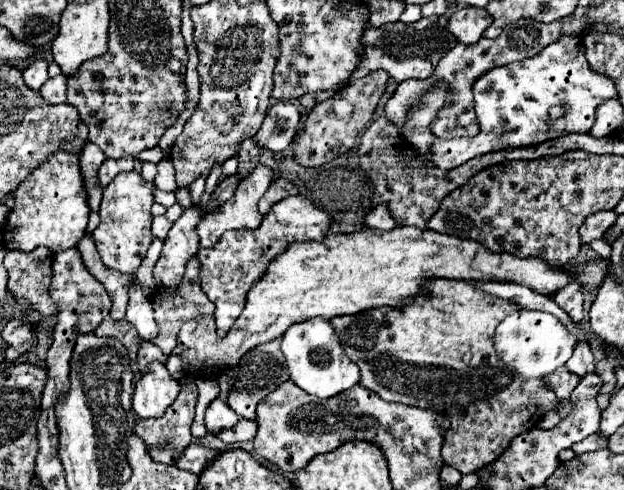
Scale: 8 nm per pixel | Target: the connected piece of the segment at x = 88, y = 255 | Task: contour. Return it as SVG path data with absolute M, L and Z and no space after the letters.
M85 236L75 248L79 250L85 268L107 288L107 292L113 300L113 308L111 308L113 320L121 320L125 316L125 308L127 308L127 300L129 300L127 288L129 288L131 280L125 274L121 274L117 270L111 270L101 262L91 236Z

